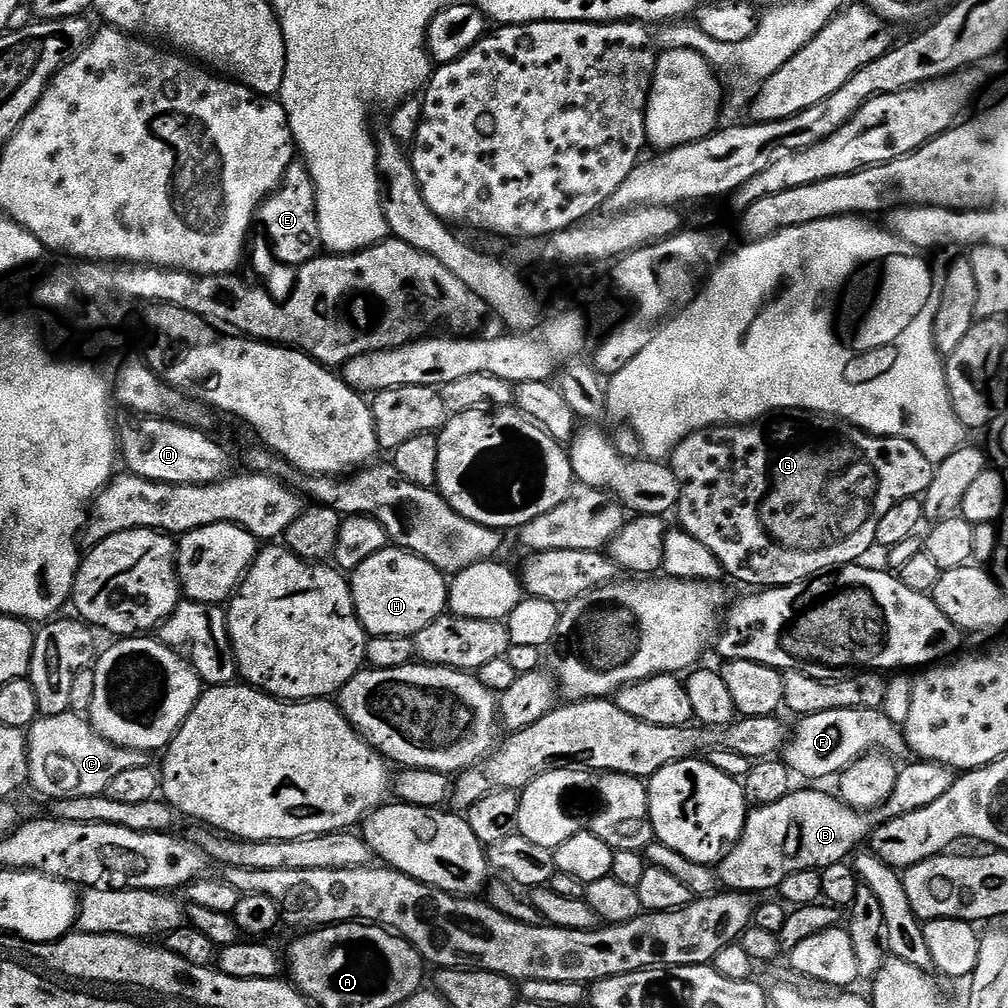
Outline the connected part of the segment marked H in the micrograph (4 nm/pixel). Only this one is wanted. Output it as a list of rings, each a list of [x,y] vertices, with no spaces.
[[[385,546],[376,552],[366,562],[355,565],[351,573],[350,583],[352,597],[356,607],[356,616],[364,631],[369,637],[374,636],[407,636],[415,637],[418,630],[430,626],[448,608],[448,585],[445,573],[439,572],[430,562],[423,560],[421,556],[415,556],[412,552],[406,552],[403,548]]]

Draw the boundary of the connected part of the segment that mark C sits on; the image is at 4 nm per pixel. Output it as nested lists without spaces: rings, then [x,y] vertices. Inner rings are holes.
[[[71,710],[57,716],[40,716],[27,729],[28,741],[28,779],[29,785],[33,784],[44,796],[49,796],[49,801],[73,800],[87,796],[103,796],[108,791],[110,781],[117,774],[125,770],[138,770],[147,768],[150,764],[149,753],[139,752],[133,748],[123,748],[106,738],[102,738],[83,715]]]

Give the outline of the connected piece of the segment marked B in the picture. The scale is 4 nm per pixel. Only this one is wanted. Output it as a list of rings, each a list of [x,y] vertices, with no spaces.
[[[919,758],[911,762],[913,764],[897,771],[896,785],[888,800],[869,812],[857,811],[835,795],[801,790],[793,790],[789,796],[773,804],[753,807],[742,834],[724,853],[724,859],[718,865],[719,883],[733,892],[761,894],[771,888],[772,891],[779,889],[780,883],[795,872],[823,870],[831,864],[845,863],[849,859],[847,856],[851,857],[861,847],[859,844],[869,839],[875,825],[910,814],[910,810],[930,806],[930,802],[942,798],[956,780],[957,773],[951,768]]]

